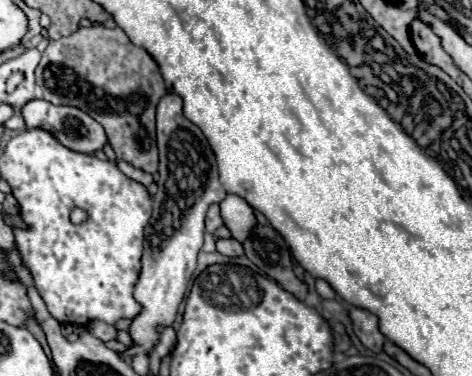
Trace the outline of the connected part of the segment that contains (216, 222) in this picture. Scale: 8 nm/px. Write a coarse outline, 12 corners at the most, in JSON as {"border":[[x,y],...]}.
{"border":[[214,203],[206,213],[206,233],[222,227],[220,207]]}

